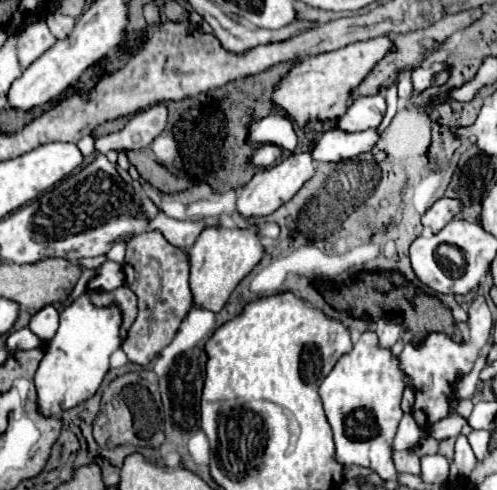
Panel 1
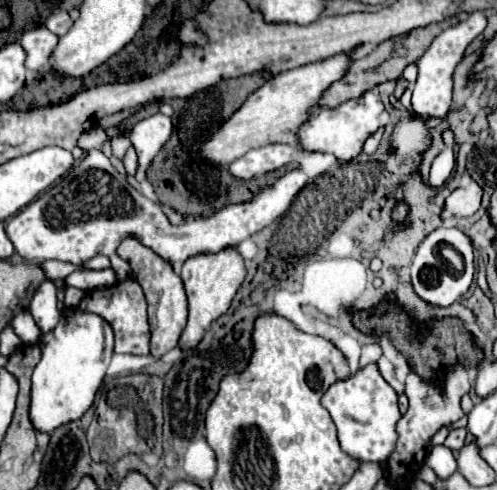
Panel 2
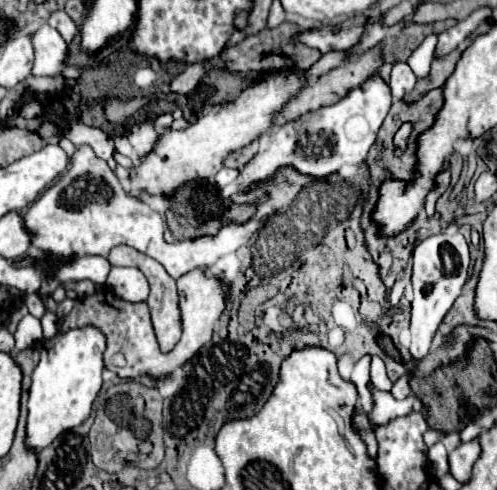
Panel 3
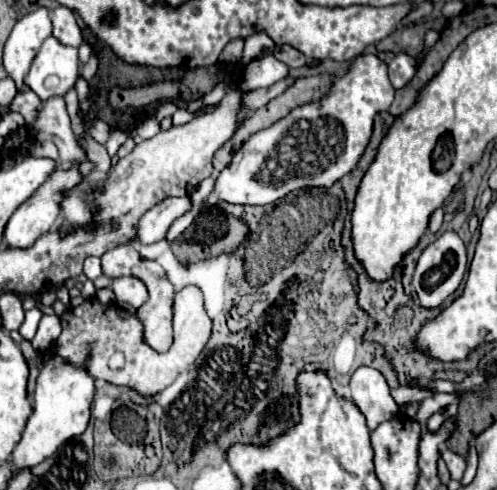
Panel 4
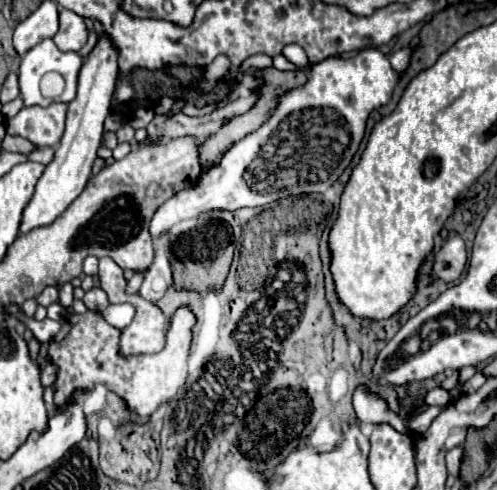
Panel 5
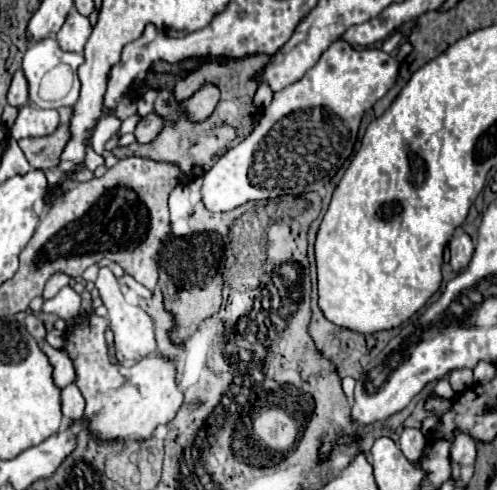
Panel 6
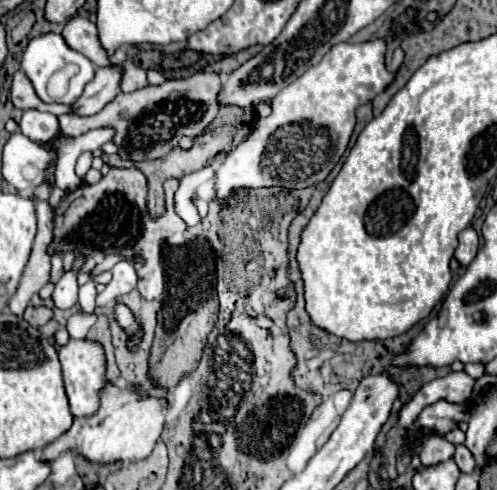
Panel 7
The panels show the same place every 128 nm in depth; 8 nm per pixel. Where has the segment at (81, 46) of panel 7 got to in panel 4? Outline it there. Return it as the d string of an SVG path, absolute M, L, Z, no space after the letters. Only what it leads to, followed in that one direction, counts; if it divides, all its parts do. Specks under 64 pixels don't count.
M58 6L52 10L50 18L52 18L52 26L54 26L54 38L60 40L60 44L74 46L74 48L78 48L82 44L82 40L84 40L82 28L78 26L70 8Z

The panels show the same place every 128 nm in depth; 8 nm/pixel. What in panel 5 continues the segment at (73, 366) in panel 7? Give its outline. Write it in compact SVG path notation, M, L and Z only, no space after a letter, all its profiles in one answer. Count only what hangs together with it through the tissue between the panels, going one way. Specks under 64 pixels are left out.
M46 358L46 368L42 370L42 384L48 388L54 388L56 384L56 364L52 364L52 358Z

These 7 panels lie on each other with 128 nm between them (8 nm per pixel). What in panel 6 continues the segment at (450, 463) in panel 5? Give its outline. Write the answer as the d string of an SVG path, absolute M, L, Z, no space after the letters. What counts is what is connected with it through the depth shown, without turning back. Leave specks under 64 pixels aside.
M464 432L454 438L452 442L452 460L456 460L460 466L472 466L476 462L476 440Z

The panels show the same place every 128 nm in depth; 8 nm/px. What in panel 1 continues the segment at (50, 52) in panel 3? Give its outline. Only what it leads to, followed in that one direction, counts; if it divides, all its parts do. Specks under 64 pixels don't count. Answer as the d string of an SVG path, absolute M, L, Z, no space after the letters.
M36 22L30 24L18 38L18 60L22 68L28 68L36 58L40 58L52 44L56 42L56 38L52 36L52 32L48 30L48 26L44 22Z

